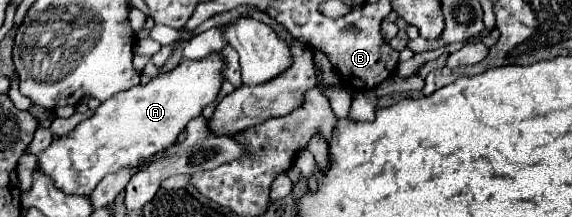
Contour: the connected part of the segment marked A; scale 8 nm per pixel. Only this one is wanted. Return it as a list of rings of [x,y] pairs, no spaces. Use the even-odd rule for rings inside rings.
[[[213,51],[199,61],[183,59],[173,71],[153,77],[149,83],[135,85],[101,103],[95,113],[81,121],[71,133],[55,139],[41,155],[39,167],[65,193],[91,195],[95,185],[109,173],[123,167],[137,169],[147,159],[163,153],[183,133],[189,119],[213,103],[225,79],[221,79],[221,53]]]

